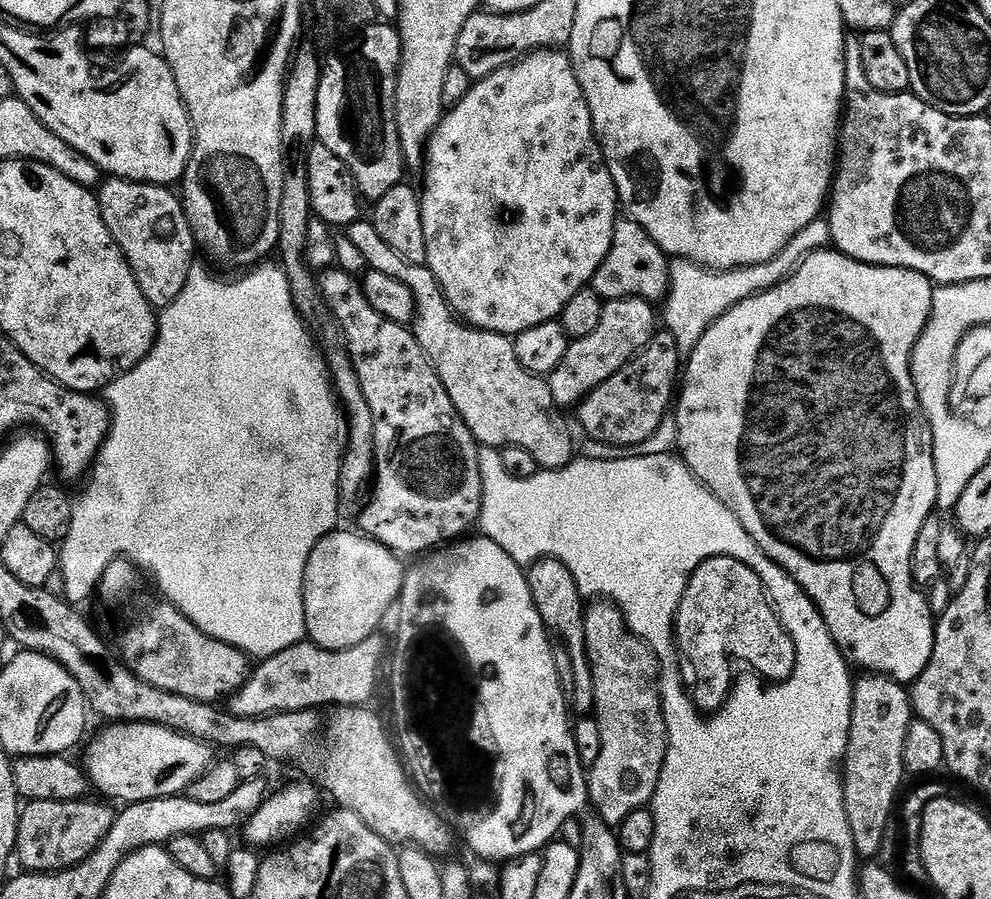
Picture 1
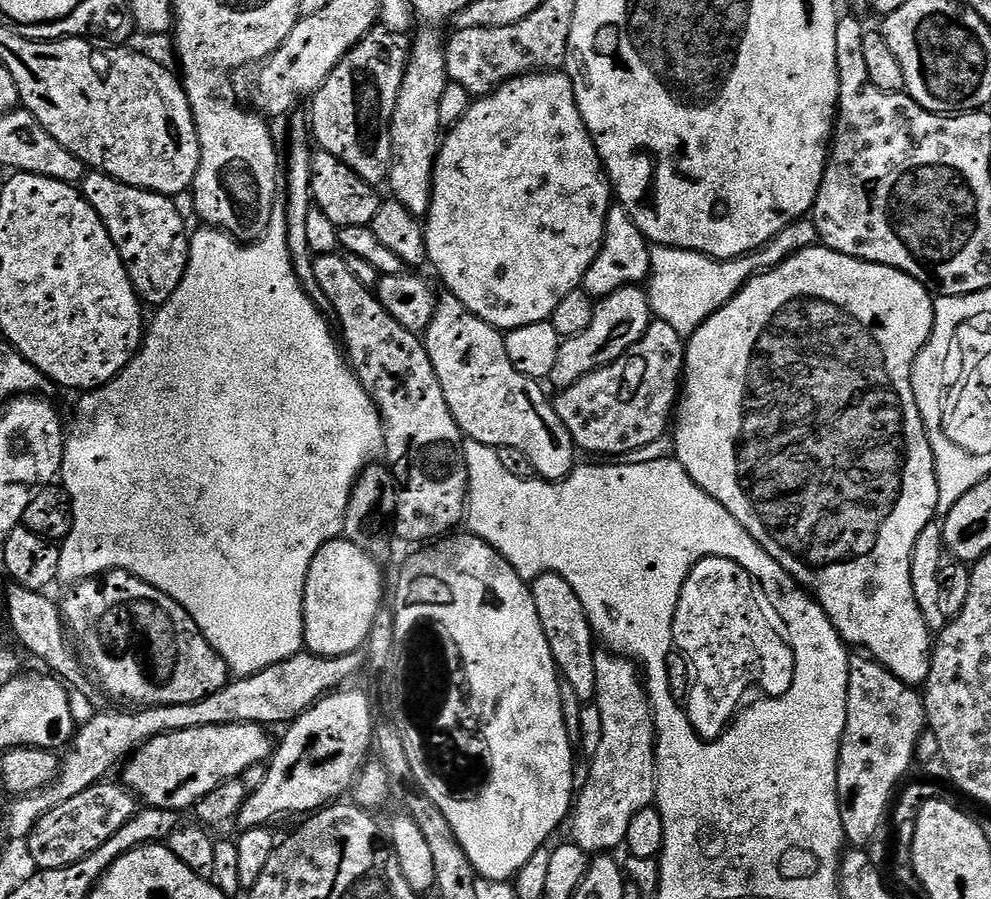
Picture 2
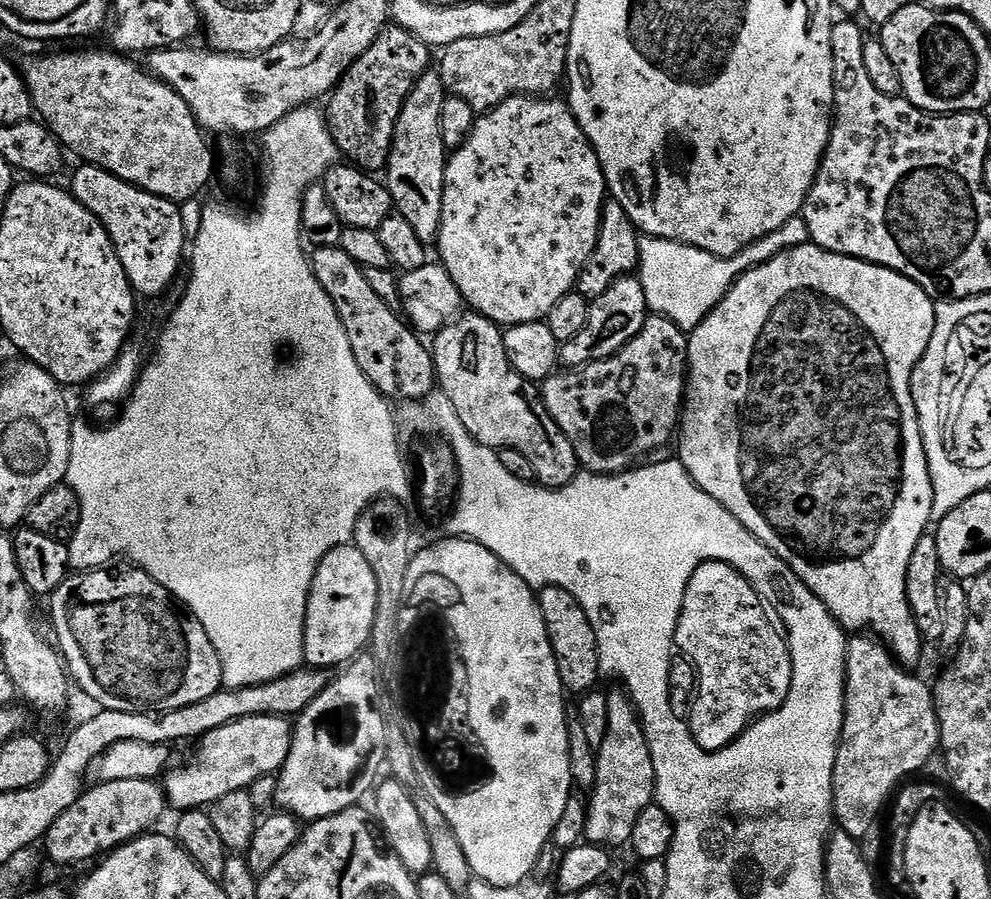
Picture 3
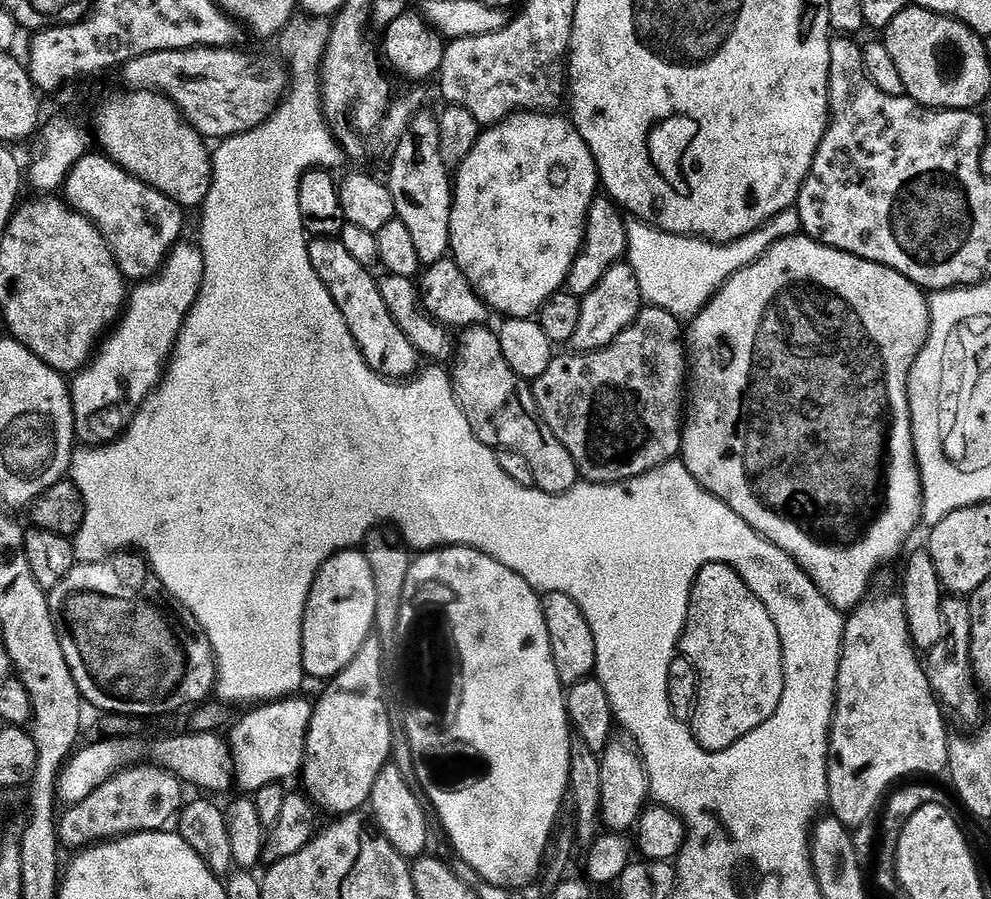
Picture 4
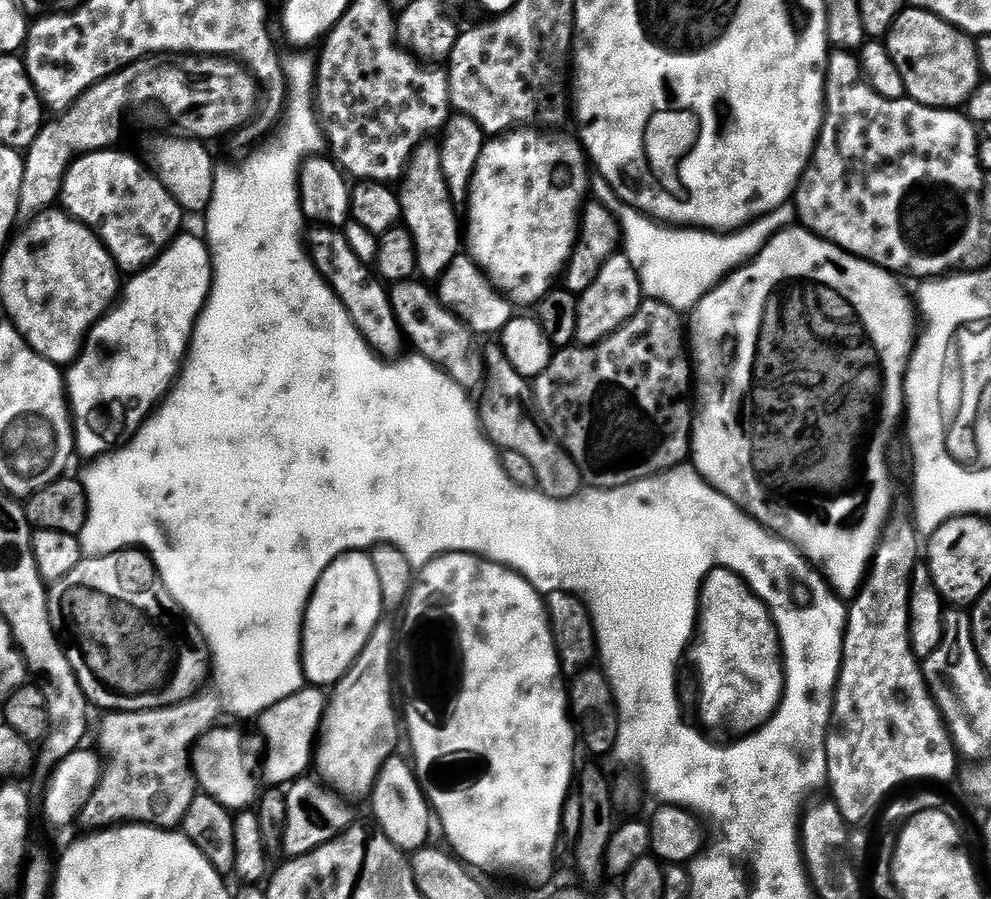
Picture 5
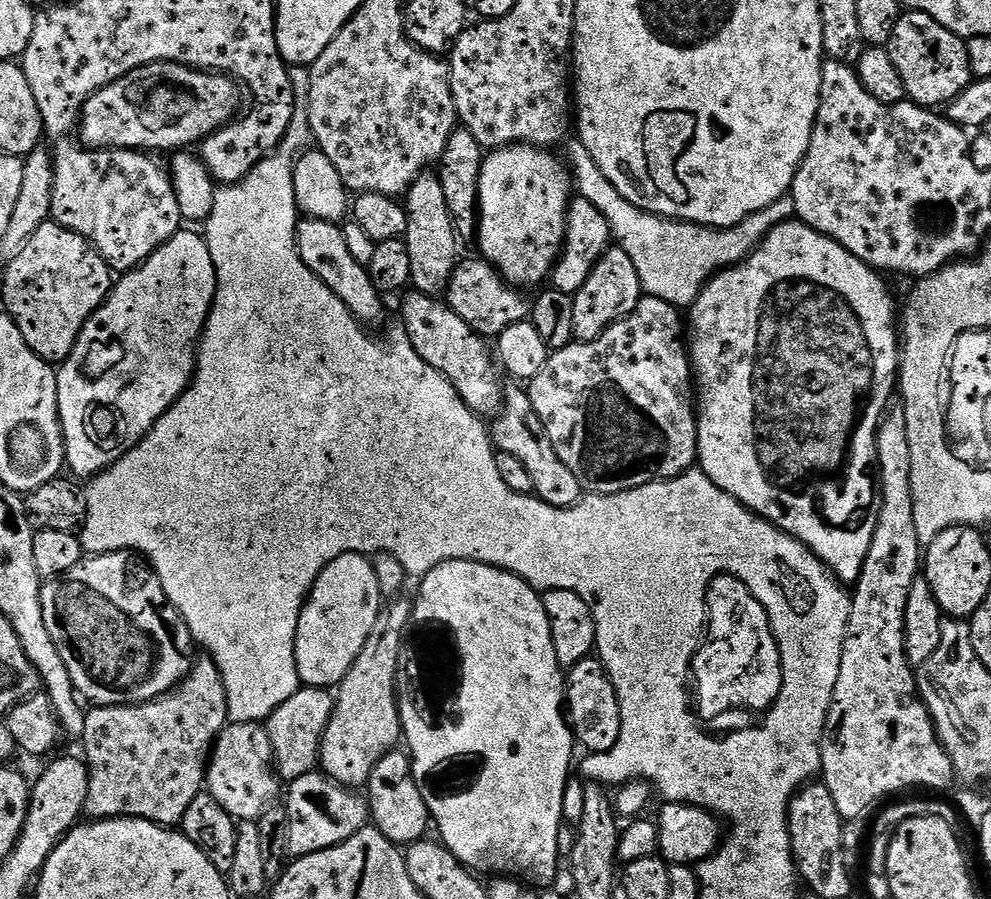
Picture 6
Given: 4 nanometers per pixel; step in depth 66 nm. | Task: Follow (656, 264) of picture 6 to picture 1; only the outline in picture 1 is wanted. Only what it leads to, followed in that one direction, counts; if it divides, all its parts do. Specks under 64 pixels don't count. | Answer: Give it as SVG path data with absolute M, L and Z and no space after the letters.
M673 259L668 274L668 294L662 304L662 324L667 332L674 334L674 342L678 342L681 353L691 354L708 327L734 306L785 279L786 272L776 266L769 262L752 264L749 268L713 270L694 264L691 260Z

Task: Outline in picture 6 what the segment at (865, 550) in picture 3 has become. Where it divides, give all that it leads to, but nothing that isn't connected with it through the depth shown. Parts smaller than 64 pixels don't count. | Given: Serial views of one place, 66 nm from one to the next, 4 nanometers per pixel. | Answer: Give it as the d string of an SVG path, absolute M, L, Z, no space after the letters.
M789 222L779 224L739 266L715 273L690 308L690 359L694 384L698 389L696 454L699 471L705 472L714 486L730 494L743 508L755 512L761 520L767 520L775 528L781 528L787 536L800 540L837 580L848 586L855 585L856 579L860 577L864 559L870 550L870 542L874 538L878 513L878 480L873 475L878 464L876 435L881 420L893 403L891 400L892 396L894 400L894 393L898 388L902 359L902 340L898 335L896 308L892 305L892 296L883 279L885 277L877 269L863 264L832 237L815 232L802 223Z

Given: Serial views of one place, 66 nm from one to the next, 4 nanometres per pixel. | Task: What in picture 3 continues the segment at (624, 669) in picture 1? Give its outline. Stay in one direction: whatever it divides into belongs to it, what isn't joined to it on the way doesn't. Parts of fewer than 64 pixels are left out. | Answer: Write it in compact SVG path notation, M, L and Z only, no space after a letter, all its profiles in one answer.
M617 690L607 693L610 706L610 726L606 726L606 742L596 753L596 781L592 783L588 800L588 817L584 820L583 839L589 844L598 844L609 850L615 850L619 844L627 845L634 834L634 822L638 814L646 810L656 799L656 775L654 762L650 758L648 739L644 737L644 725L640 723L640 714L632 705L632 698L627 692Z

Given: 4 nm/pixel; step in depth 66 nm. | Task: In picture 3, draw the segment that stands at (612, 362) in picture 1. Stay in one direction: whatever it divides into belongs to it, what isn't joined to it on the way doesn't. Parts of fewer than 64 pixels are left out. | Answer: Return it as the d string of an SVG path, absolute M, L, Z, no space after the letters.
M630 275L615 280L601 296L591 301L590 314L586 318L586 326L582 326L582 331L560 345L559 363L565 369L571 370L582 368L592 360L610 358L622 346L626 346L626 342L630 342L640 333L649 315L646 294L639 279L635 275Z

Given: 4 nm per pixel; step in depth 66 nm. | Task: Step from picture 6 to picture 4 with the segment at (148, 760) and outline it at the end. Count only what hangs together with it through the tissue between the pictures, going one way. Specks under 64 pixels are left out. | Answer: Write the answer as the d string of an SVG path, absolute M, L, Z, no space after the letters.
M133 766L119 772L110 782L98 786L90 798L71 805L68 813L58 820L60 843L65 849L87 850L109 840L119 840L122 836L134 836L138 832L159 832L173 823L185 803L185 789L181 781L159 766L144 768Z

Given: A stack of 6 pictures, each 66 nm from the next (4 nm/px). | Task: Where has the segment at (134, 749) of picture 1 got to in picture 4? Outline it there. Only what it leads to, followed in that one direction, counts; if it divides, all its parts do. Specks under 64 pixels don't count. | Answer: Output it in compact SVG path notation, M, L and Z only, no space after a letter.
M281 698L261 703L253 712L248 712L236 724L230 736L230 751L235 783L245 788L245 793L254 794L262 786L277 782L288 782L292 775L299 773L304 764L304 747L308 737L308 726L312 721L313 701L296 700L300 698Z

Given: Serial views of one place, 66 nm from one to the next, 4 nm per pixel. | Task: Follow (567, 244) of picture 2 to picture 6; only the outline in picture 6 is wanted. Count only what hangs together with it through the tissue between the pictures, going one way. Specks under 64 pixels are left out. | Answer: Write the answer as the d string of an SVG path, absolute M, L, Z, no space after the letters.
M509 144L506 148L497 148L489 151L485 155L482 162L482 170L478 178L478 198L480 203L478 205L478 245L480 244L479 255L487 260L509 284L515 286L517 289L525 290L524 288L532 288L535 284L540 284L549 279L550 273L556 266L556 258L560 254L561 248L564 246L564 235L566 234L566 226L568 225L568 205L574 199L574 177L572 169L567 163L564 164L560 160L555 160L551 156L551 151L537 148L534 144Z

